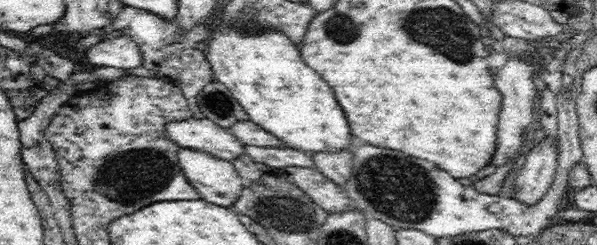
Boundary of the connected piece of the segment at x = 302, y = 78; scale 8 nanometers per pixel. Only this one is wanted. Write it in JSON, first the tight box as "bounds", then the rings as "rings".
{"bounds":[206,25,350,152],"rings":[[[230,25],[214,26],[216,32],[206,52],[214,80],[225,84],[247,112],[248,118],[273,134],[283,144],[302,152],[338,152],[350,148],[350,128],[344,110],[334,98],[332,88],[320,74],[308,68],[300,58],[299,46],[280,31],[242,33]]]}

